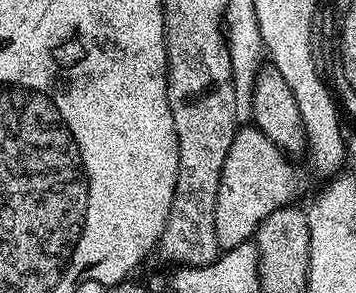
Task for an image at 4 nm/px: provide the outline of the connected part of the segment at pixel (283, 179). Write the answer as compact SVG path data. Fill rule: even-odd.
M254 125L236 129L233 144L229 144L229 152L225 156L225 168L221 168L221 184L217 188L217 212L213 216L213 224L217 228L217 244L220 251L235 250L239 246L250 243L256 230L269 216L269 212L277 212L277 208L290 206L299 194L299 174L290 157L279 149L269 136L256 130Z

